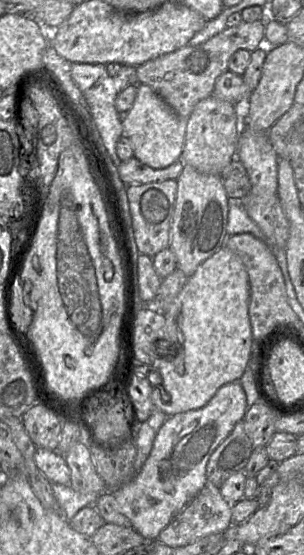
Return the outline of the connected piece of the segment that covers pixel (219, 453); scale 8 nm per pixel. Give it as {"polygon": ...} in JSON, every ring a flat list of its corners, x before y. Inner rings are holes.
{"polygon":[[241,420,211,454,206,466,207,481,220,488,231,475,245,470,253,449]]}

